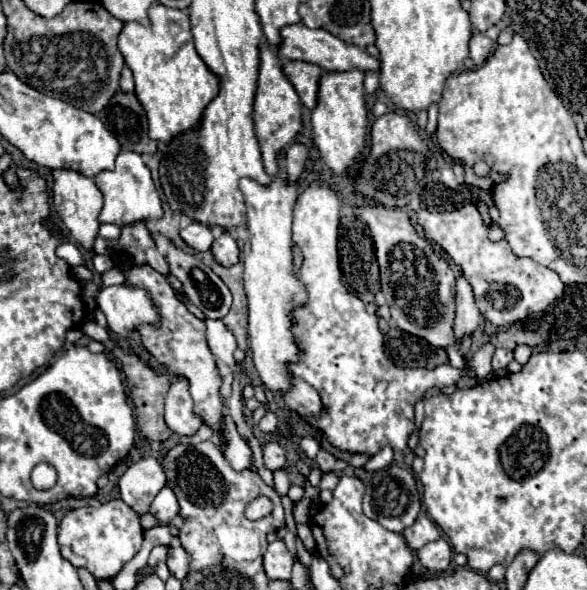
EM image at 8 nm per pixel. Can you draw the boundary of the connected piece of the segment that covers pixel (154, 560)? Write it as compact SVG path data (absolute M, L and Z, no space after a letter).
M154 546L152 552L150 552L150 558L148 558L148 568L152 570L158 562L164 562L166 560L166 546Z

